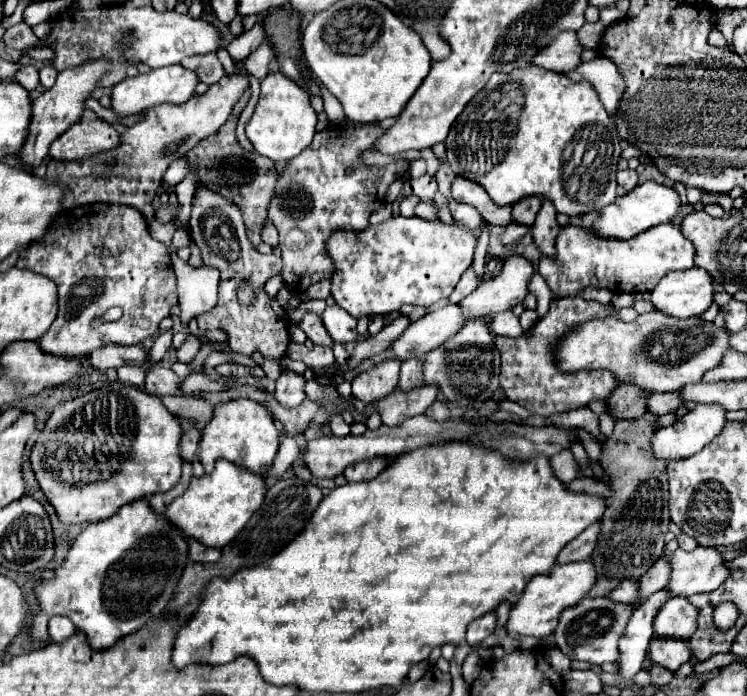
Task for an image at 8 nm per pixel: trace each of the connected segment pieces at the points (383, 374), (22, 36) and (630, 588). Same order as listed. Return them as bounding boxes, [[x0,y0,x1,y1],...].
[[353,360,399,404],[3,22,41,52],[609,580,639,602]]

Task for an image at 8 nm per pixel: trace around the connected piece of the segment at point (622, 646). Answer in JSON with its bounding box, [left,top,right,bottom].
[619,588,671,680]

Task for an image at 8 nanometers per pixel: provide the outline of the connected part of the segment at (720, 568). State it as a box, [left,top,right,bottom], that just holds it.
[671,546,731,596]

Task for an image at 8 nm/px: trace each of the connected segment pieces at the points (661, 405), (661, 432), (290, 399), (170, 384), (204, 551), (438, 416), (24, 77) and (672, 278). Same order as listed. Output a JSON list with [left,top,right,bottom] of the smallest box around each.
[[647,392,683,416],[651,404,727,460],[275,370,307,408],[145,366,181,394],[189,538,221,562],[425,402,451,420],[15,66,39,92],[649,268,715,318]]

